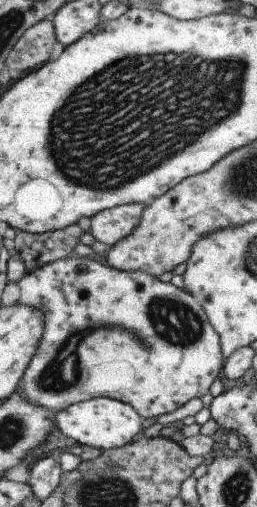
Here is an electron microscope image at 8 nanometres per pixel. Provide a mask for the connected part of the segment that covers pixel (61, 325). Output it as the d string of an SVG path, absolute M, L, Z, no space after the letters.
M77 255L28 272L17 285L21 287L18 303L45 313L41 345L18 391L29 403L61 412L73 404L110 397L132 405L148 422L177 411L195 397L203 397L223 373L226 358L222 338L203 305L185 288L163 283L144 271L121 271Z

